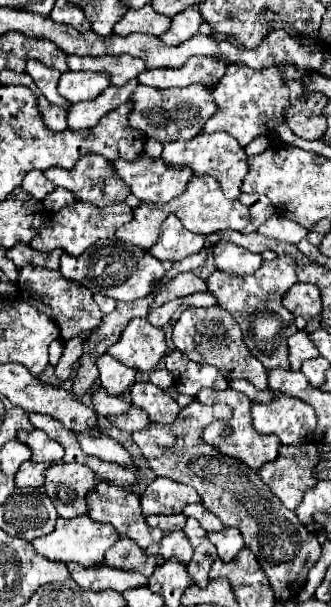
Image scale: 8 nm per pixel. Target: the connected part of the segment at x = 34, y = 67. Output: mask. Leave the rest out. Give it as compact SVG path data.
M26 60L26 72L32 76L32 80L42 90L42 94L48 98L50 104L70 108L70 104L66 104L66 100L62 100L62 96L58 96L58 90L56 90L58 76L56 76L54 68L48 68L38 60Z

